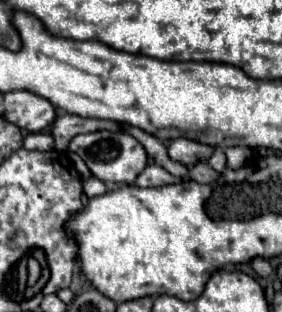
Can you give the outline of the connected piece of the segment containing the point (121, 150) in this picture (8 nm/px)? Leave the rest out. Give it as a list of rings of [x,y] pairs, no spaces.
[[[92,132],[92,134],[80,134],[76,138],[72,138],[70,152],[76,152],[86,166],[90,168],[90,172],[100,178],[102,182],[118,182],[118,184],[134,184],[134,180],[138,178],[138,174],[146,168],[148,164],[148,154],[142,148],[142,144],[132,138],[130,134],[116,134],[116,132]]]

